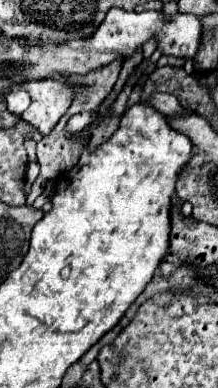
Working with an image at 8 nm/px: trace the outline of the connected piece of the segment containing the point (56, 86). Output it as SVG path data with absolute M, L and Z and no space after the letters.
M55 79L29 81L23 85L23 89L31 95L31 105L21 117L35 125L41 135L47 135L55 127L55 123L67 113L71 101L75 99L75 85Z

